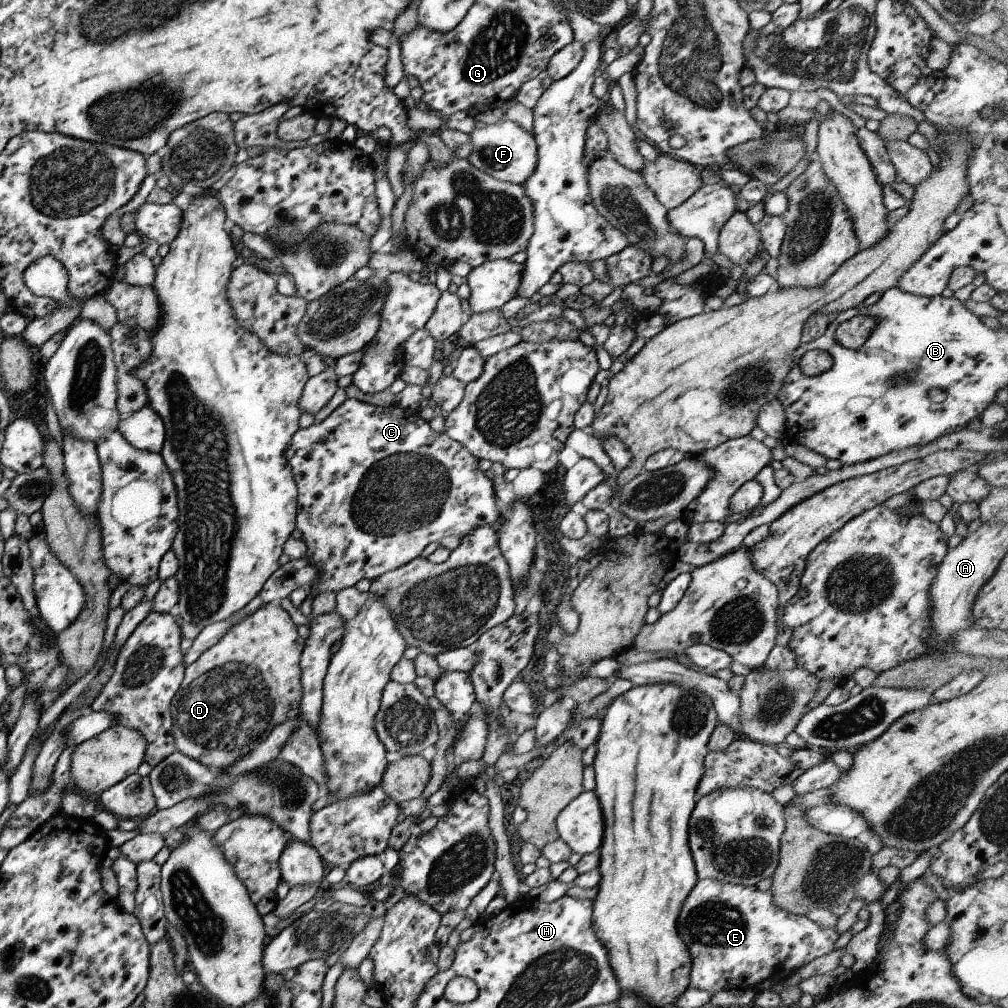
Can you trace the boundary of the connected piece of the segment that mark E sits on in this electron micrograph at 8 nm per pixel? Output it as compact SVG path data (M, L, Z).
M715 879L697 880L677 916L677 934L690 952L688 986L711 991L712 994L733 988L753 989L767 979L780 981L813 959L831 952L838 937L835 929L820 928L803 915L775 907L769 890L759 891L755 886L734 885Z

